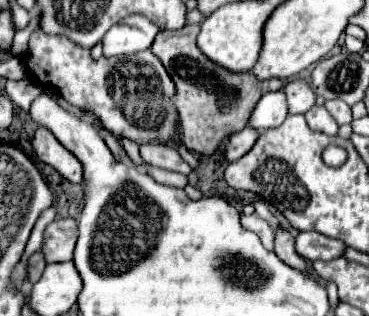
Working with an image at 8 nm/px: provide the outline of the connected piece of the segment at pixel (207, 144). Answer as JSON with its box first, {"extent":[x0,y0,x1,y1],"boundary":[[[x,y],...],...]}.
{"extent":[152,24,284,154],"boundary":[[[190,24],[180,30],[158,32],[152,44],[152,52],[162,60],[164,68],[176,84],[176,108],[180,110],[184,146],[198,154],[212,154],[226,136],[246,128],[250,112],[260,96],[272,90],[280,90],[284,86],[284,80],[258,80],[252,72],[228,74],[228,70],[216,66],[216,62],[208,62],[208,58],[200,54],[196,36],[198,24]]]}

